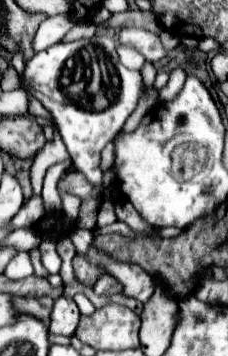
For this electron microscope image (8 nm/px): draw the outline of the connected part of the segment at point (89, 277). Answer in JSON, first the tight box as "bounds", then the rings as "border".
{"bounds":[74,253,104,287],"border":[[[80,253],[74,257],[74,271],[76,271],[76,277],[78,277],[82,283],[86,283],[88,287],[94,287],[96,277],[102,277],[102,275],[104,275],[104,269],[102,269],[102,267],[92,265],[92,263],[88,261],[88,257],[86,257],[86,255],[80,255]]]}

